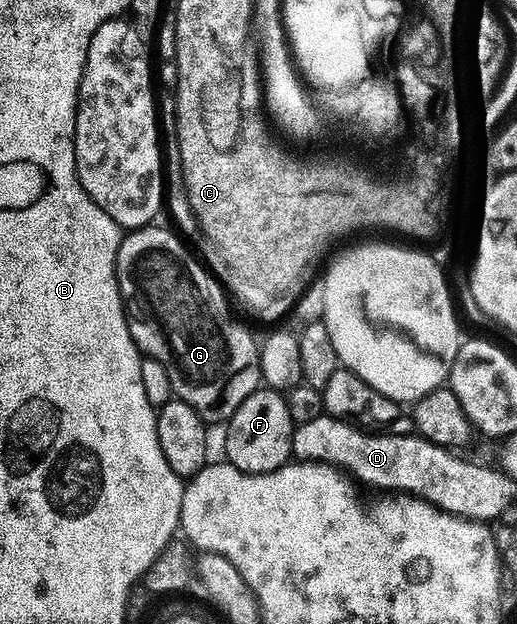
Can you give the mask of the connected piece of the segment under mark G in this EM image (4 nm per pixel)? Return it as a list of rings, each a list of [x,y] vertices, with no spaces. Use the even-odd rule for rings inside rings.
[[[158,225],[129,231],[123,237],[116,256],[116,276],[122,302],[126,305],[128,332],[132,332],[132,340],[145,357],[156,359],[167,369],[175,399],[190,404],[206,424],[225,424],[236,408],[240,408],[240,404],[244,404],[244,400],[263,385],[259,343],[256,338],[254,342],[244,323],[234,319],[230,311],[232,302],[222,283],[190,250],[191,255],[186,251],[187,243],[173,229],[165,230]]]

